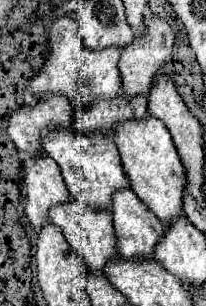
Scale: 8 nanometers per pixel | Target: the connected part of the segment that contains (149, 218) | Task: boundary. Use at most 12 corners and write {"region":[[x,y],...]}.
{"region":[[132,189],[114,191],[120,255],[144,259],[164,225]]}

